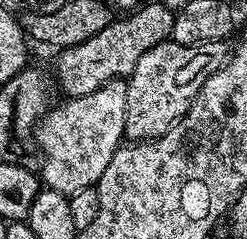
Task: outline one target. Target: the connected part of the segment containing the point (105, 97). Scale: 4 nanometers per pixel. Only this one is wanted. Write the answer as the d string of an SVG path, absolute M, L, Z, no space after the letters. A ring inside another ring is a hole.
M112 77L94 92L69 98L61 107L53 106L35 124L36 143L44 154L44 164L38 167L38 175L47 190L70 196L99 183L102 173L106 173L106 165L110 165L124 139L127 92L127 82Z

